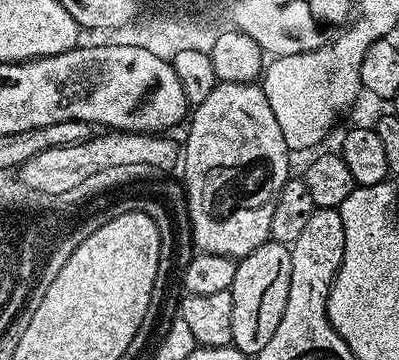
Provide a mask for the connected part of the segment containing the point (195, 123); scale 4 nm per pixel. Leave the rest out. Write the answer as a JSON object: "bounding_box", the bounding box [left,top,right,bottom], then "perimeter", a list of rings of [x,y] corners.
{"bounding_box":[184,81,292,261],"perimeter":[[[219,81],[212,89],[212,93],[208,93],[207,99],[193,108],[188,119],[189,123],[190,132],[186,135],[186,147],[184,143],[184,163],[186,159],[184,186],[190,209],[193,246],[198,251],[220,253],[237,261],[270,239],[272,213],[276,213],[276,201],[284,185],[292,177],[291,149],[284,141],[284,133],[280,133],[276,113],[272,113],[272,105],[268,105],[268,97],[257,82]]]}

